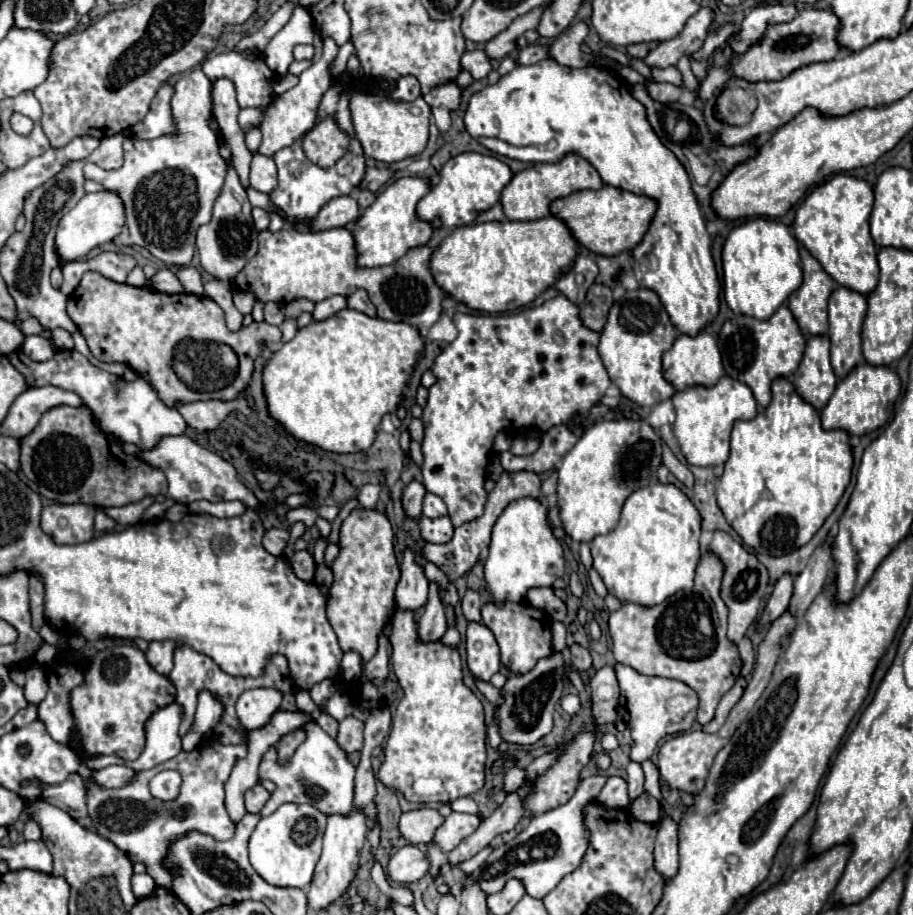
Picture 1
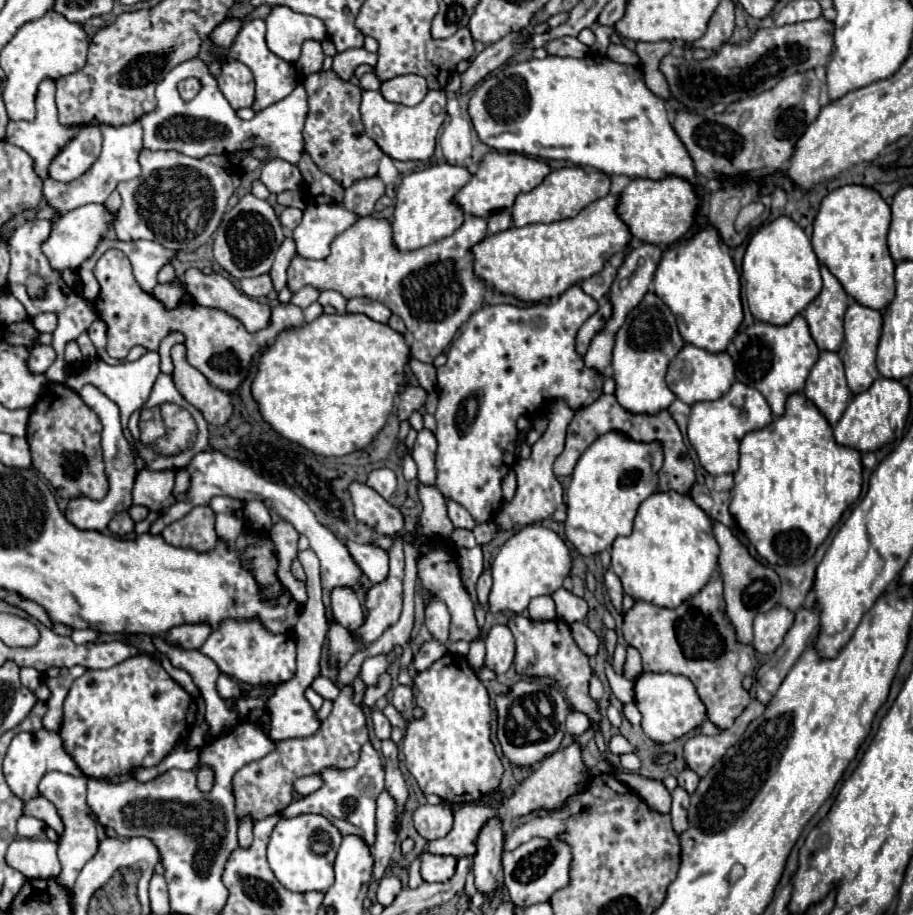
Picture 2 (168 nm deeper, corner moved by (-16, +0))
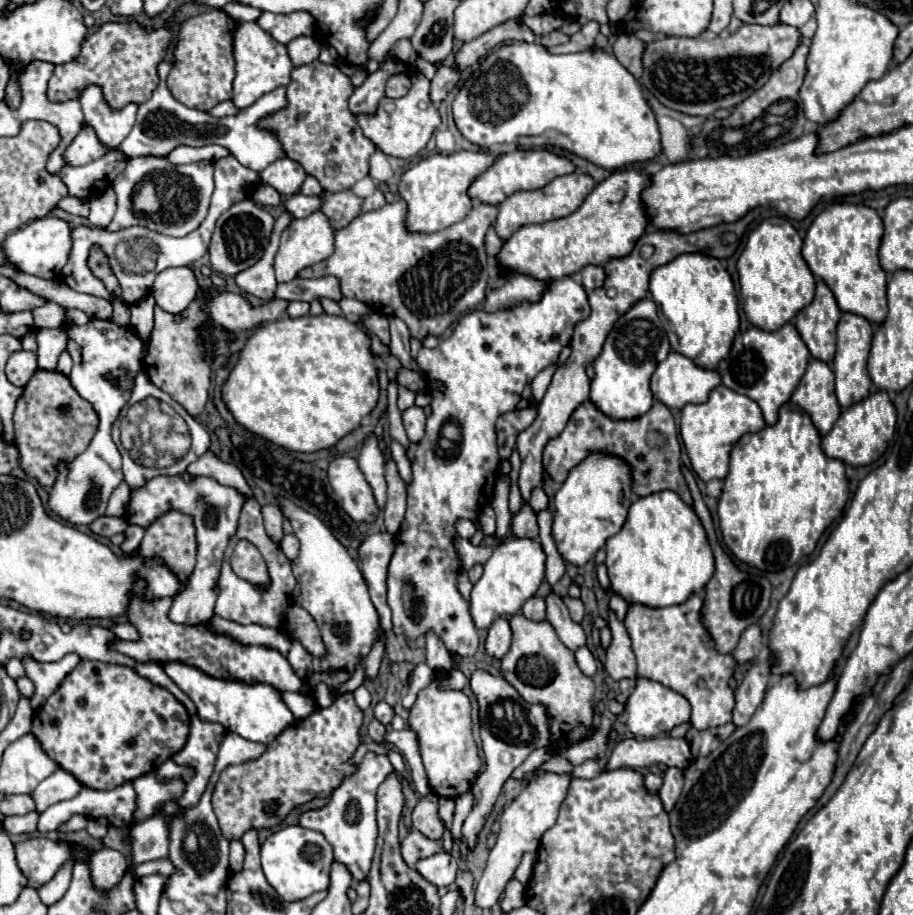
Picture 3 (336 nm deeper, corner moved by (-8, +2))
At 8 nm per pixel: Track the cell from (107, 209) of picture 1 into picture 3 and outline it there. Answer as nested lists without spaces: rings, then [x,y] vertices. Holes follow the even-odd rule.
[[[44,216],[28,226],[12,232],[2,244],[8,262],[12,262],[18,270],[38,276],[38,278],[54,278],[62,272],[68,262],[68,254],[72,250],[72,226],[68,220],[58,216]]]

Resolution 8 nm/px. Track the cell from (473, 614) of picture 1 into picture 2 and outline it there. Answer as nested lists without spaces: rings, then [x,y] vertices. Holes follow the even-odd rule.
[[[486,570],[486,572],[482,572],[480,574],[480,578],[478,578],[478,582],[476,582],[476,592],[478,592],[478,600],[480,600],[480,604],[488,604],[488,592],[490,592],[490,588],[492,588],[492,574],[490,574],[490,570]]]

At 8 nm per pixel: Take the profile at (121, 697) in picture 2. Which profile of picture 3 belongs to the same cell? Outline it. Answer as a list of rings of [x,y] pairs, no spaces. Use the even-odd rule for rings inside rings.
[[[80,660],[80,664],[64,678],[58,690],[46,700],[42,710],[34,712],[32,734],[38,738],[42,750],[68,770],[80,784],[94,790],[112,790],[124,782],[130,782],[142,774],[152,772],[162,762],[172,758],[186,742],[190,728],[190,716],[164,690],[148,678],[140,678],[130,666],[112,666],[106,662]]]

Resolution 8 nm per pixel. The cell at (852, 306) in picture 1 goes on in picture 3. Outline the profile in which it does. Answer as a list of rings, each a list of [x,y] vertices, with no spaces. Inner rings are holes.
[[[842,312],[840,322],[838,322],[838,344],[836,344],[836,358],[834,358],[834,374],[836,374],[836,396],[842,408],[848,408],[860,398],[870,394],[872,380],[866,370],[866,360],[870,352],[870,342],[872,342],[872,324],[858,314],[852,312]]]

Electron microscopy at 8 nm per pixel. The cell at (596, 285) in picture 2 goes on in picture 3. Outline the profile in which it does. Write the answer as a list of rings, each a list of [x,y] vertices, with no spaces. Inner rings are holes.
[[[586,266],[582,268],[582,286],[586,292],[592,292],[604,286],[604,268],[602,266]]]

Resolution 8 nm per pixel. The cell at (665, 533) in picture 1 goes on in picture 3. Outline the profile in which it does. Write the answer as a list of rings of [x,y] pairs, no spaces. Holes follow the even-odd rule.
[[[662,490],[644,498],[638,498],[630,510],[622,530],[606,542],[606,566],[614,594],[622,596],[630,604],[644,606],[676,606],[686,602],[692,592],[702,592],[706,582],[714,574],[714,556],[708,544],[704,526],[694,508],[682,502],[672,490]]]

